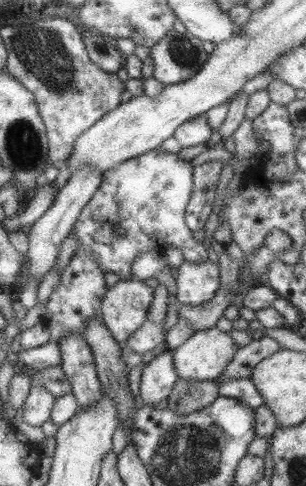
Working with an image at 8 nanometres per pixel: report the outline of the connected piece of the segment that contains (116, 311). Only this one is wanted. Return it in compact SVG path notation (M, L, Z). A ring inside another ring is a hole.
M126 278L107 288L99 308L105 327L117 342L125 342L143 324L154 287L151 281Z

